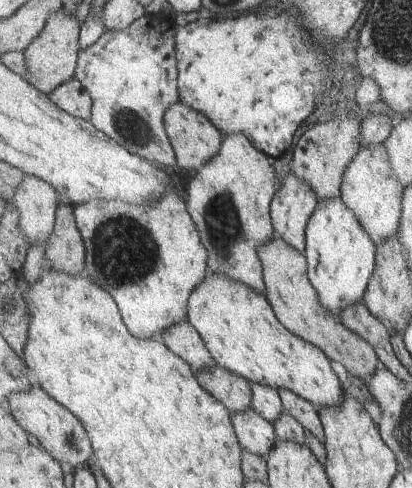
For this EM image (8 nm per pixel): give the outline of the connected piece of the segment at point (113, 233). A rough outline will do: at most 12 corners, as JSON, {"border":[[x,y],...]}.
{"border":[[178,185],[75,206],[131,334],[189,321],[209,252]]}

